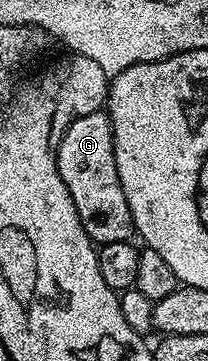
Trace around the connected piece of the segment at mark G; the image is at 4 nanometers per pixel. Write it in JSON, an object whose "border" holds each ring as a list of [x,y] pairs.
{"border":[[[109,112],[80,115],[70,124],[58,144],[58,170],[64,187],[68,187],[68,195],[72,195],[76,215],[80,215],[80,223],[95,246],[130,241],[135,236],[132,211],[128,211],[120,175],[116,175],[114,132]]]}

